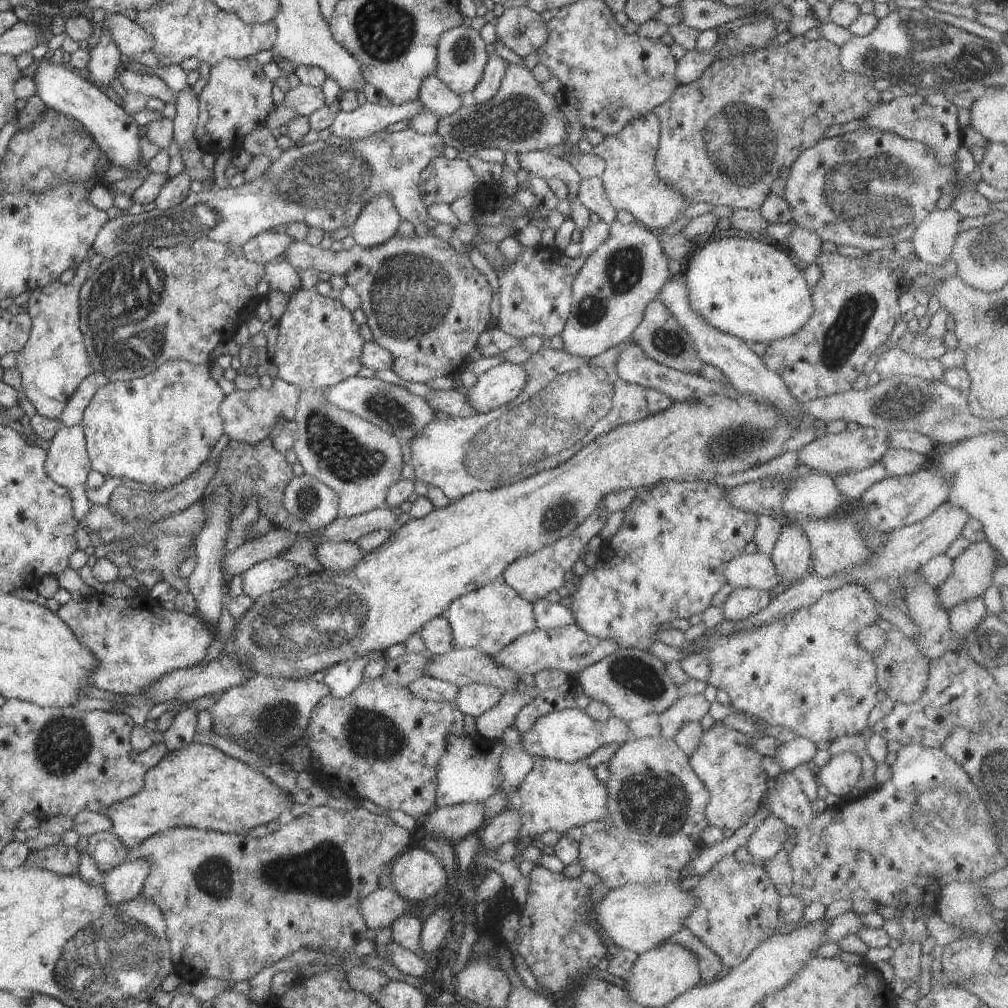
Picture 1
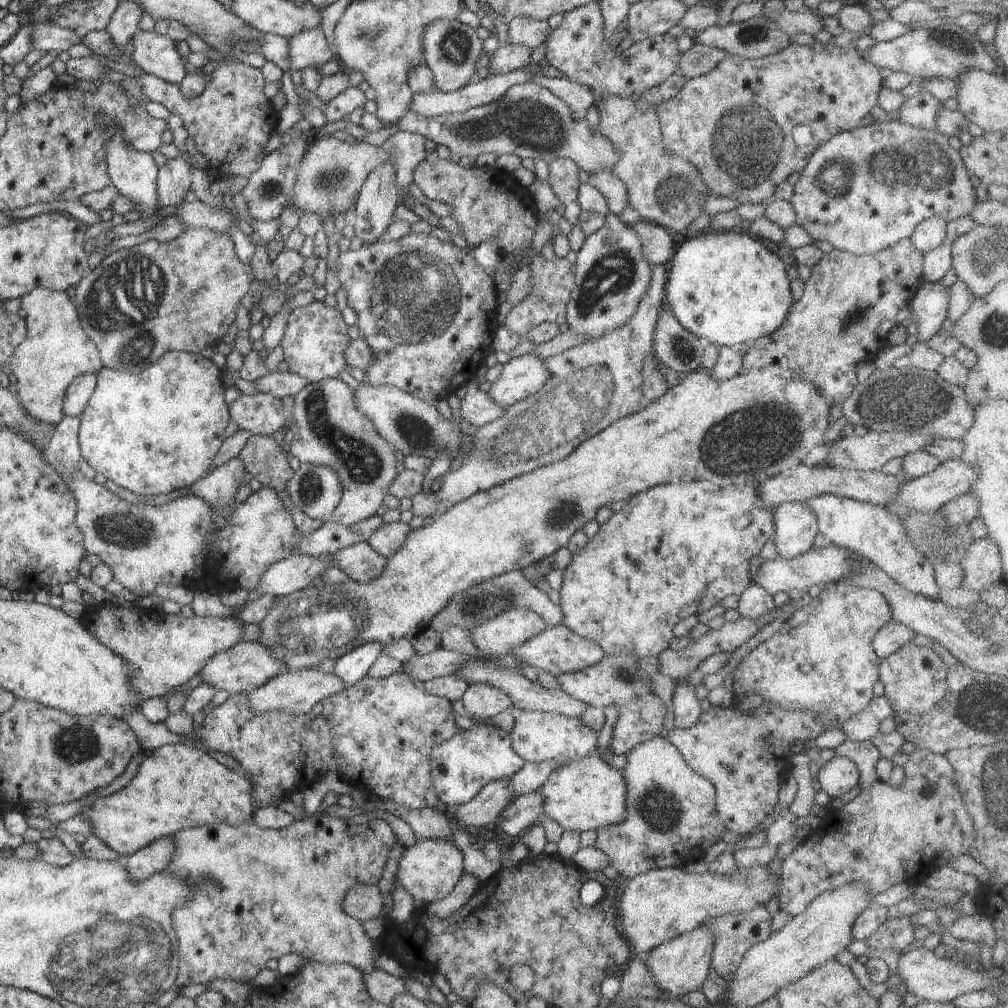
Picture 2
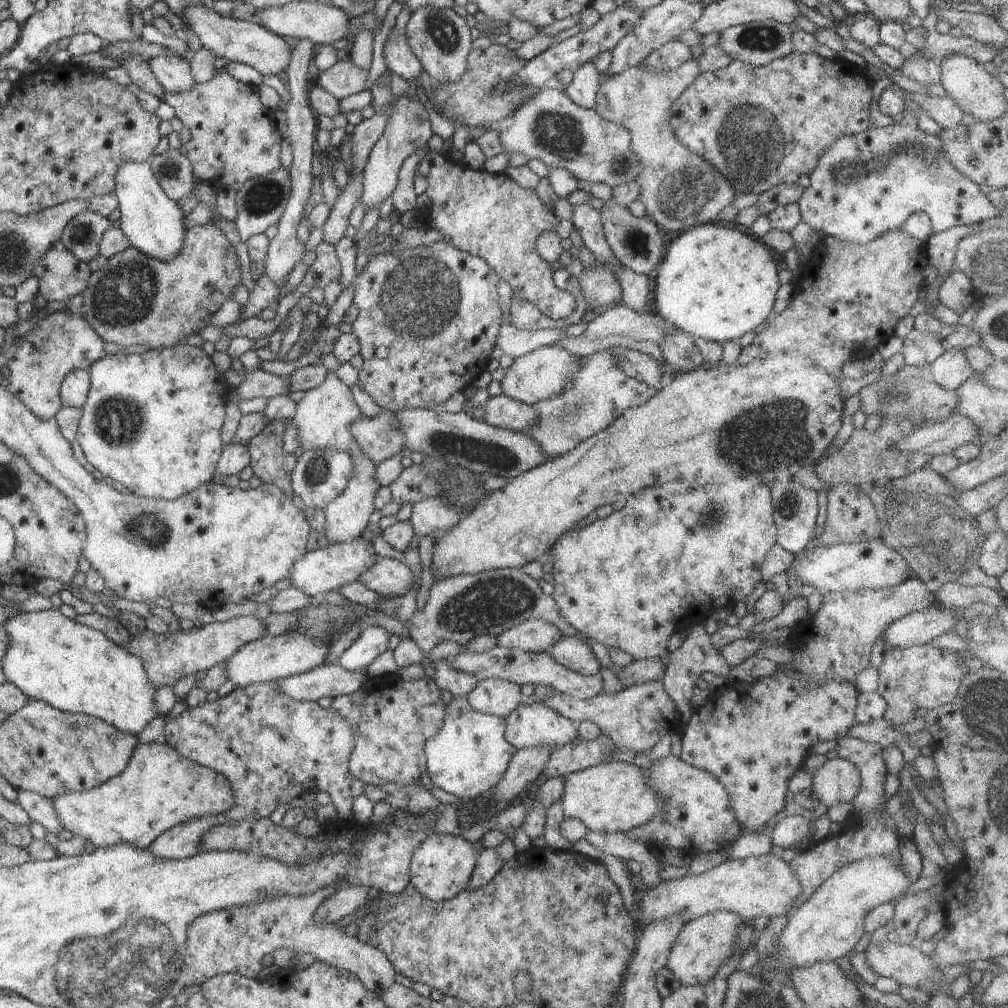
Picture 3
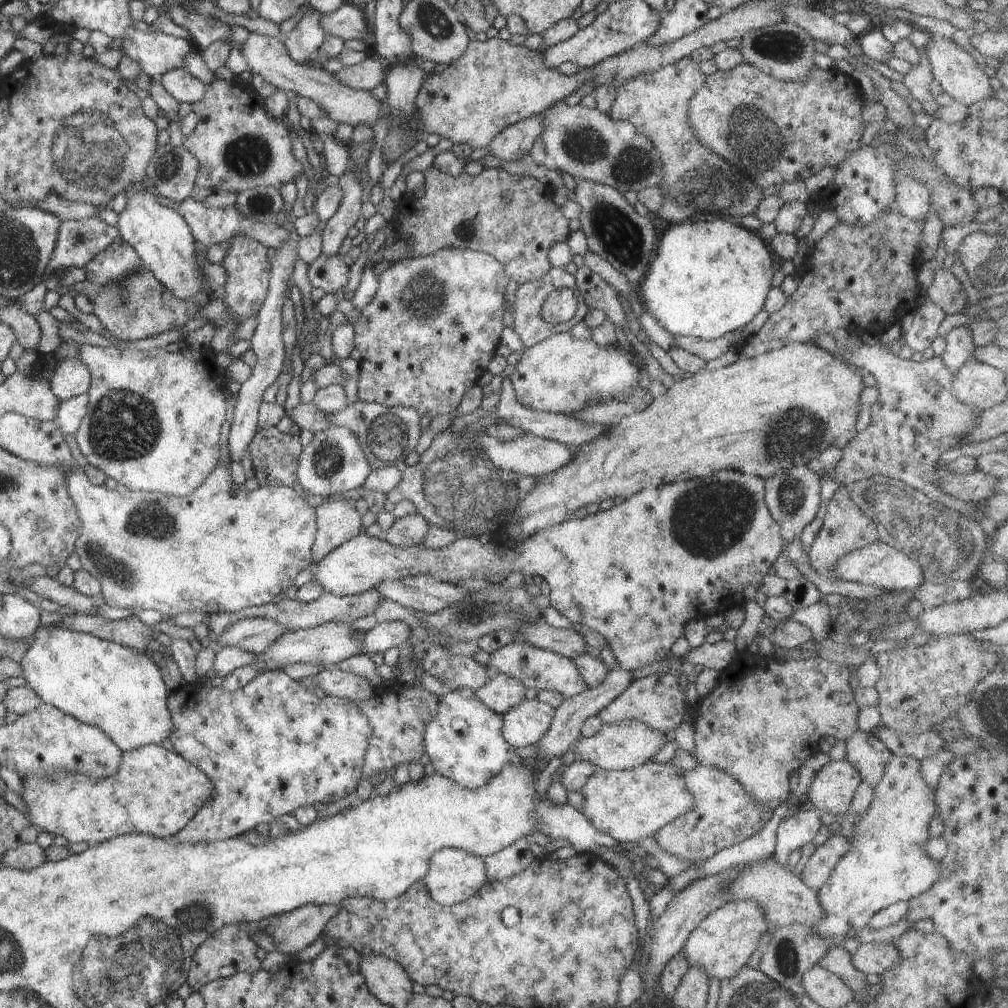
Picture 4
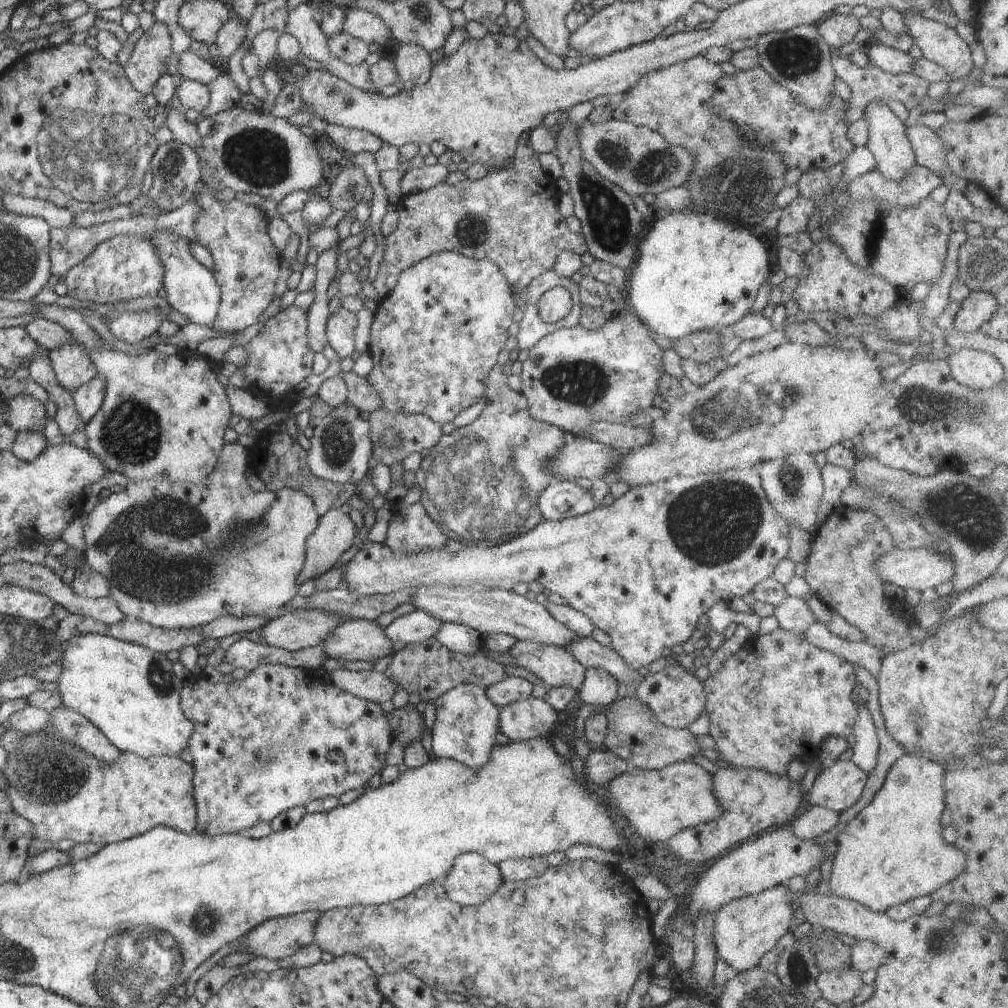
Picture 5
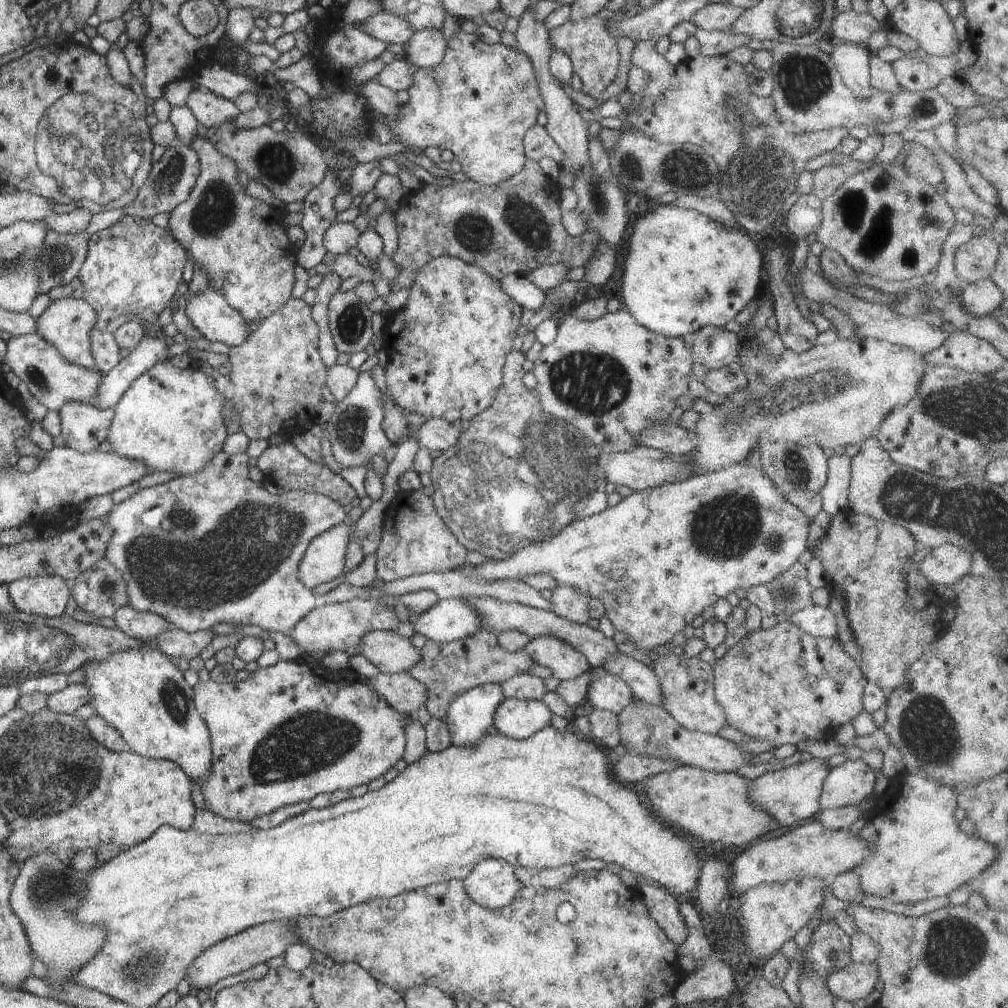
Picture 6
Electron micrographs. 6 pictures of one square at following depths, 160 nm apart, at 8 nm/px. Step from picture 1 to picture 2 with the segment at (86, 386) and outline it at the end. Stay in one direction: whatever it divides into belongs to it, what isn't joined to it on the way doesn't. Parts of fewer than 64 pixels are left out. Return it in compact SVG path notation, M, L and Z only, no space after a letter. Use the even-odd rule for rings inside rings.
M83 374L74 378L64 395L63 414L80 418L94 392L96 383L95 374Z

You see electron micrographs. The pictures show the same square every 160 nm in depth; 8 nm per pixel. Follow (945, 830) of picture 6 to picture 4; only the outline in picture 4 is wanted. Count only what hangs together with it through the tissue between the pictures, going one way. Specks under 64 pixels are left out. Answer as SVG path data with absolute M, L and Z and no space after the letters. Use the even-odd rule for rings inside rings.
M894 755L886 766L884 777L874 788L874 799L870 807L860 816L856 825L852 825L854 834L849 839L848 852L838 860L838 866L832 870L830 880L817 892L818 902L826 916L810 928L822 938L826 938L830 942L830 948L842 947L848 938L857 937L864 928L869 927L870 918L873 918L874 914L888 906L909 902L931 890L938 882L940 865L922 848L922 844L929 840L928 824L934 816L934 805L935 796L921 774L921 764L914 758Z

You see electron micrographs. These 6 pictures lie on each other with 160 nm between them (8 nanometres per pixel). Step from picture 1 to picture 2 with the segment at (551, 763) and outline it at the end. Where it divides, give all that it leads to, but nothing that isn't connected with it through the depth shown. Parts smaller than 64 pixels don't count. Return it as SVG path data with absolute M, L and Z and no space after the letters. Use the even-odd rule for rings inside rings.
M598 754L562 764L538 790L543 794L545 804L543 818L552 818L564 831L577 833L624 822L627 819L627 786L621 771Z

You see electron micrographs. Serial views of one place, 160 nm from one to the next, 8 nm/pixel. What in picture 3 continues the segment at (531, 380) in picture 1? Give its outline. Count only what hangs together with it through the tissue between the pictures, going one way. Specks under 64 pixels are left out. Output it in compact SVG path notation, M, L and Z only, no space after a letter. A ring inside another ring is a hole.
M611 349L598 350L590 356L580 357L578 372L572 382L566 384L562 394L534 404L534 410L538 412L538 424L524 434L536 440L544 456L549 459L559 458L574 450L580 442L605 430L621 418L626 410L648 402L654 393L650 386L630 378L616 366ZM424 498L412 504L409 522L418 537L428 536L432 541L442 538L462 517L456 506L450 506L446 498Z

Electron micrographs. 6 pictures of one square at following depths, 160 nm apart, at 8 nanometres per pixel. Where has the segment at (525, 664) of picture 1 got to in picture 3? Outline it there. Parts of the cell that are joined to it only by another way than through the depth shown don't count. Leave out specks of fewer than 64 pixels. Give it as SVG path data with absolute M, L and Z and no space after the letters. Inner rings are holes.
M562 636L560 642L546 650L554 662L585 676L594 676L601 669L598 658L590 646L576 636Z

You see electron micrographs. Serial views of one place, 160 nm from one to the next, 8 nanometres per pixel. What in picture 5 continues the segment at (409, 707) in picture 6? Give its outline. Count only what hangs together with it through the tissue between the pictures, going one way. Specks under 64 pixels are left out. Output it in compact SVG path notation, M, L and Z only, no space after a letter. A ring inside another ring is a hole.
M341 669L331 674L332 686L356 696L362 700L387 707L391 705L392 696L400 690L400 684L392 682L384 674L376 671L355 672Z

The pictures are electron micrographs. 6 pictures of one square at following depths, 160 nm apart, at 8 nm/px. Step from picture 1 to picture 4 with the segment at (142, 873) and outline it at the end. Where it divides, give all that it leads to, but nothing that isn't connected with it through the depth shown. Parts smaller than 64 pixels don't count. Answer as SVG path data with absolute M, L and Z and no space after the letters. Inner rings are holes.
M283 671L260 673L244 688L233 693L218 689L212 691L204 682L186 683L180 690L170 693L167 709L174 730L166 745L202 770L216 790L216 794L204 803L186 827L174 834L180 844L210 844L241 837L260 824L292 815L298 808L318 802L340 802L356 791L362 778L364 756L372 736L366 716L356 708L354 701L328 695L318 698Z

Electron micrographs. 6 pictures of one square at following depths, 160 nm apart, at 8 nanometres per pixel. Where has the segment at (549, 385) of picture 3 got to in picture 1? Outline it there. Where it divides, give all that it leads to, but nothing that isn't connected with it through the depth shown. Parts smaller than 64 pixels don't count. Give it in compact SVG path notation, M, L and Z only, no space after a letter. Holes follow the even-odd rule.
M506 362L479 376L477 384L470 388L466 398L469 400L471 408L478 414L487 413L510 404L525 389L526 383L527 370L524 370L522 365Z

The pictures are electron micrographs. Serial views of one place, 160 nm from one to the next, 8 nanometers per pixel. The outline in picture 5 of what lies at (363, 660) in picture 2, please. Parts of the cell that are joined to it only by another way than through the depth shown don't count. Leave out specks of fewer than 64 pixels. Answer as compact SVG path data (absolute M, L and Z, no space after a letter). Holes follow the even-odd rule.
M414 610L411 614L399 616L384 628L386 638L390 638L390 642L402 642L411 644L416 642L425 642L436 636L436 632L442 626L440 620L436 620L434 616L430 616L424 610Z

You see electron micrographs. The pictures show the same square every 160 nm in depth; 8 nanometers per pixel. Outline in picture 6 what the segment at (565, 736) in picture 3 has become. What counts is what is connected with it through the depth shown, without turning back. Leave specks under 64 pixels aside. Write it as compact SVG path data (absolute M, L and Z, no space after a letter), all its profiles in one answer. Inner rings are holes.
M505 699L498 706L493 726L513 740L524 740L551 725L552 712L543 701Z

